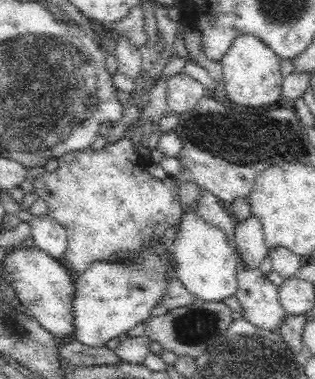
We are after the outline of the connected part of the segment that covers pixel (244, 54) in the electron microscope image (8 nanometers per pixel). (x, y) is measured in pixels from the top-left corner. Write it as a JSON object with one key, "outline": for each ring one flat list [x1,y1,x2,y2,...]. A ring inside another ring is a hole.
{"outline":[[249,32,234,37,230,48,222,58,222,78,226,82,224,93,232,102,242,106,264,106,278,102,285,76,280,71,281,57,272,51,269,44]]}

